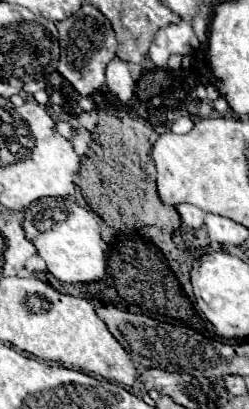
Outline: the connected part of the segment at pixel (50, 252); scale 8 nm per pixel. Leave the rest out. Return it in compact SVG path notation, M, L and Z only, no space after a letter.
M41 198L23 214L23 230L33 242L37 254L45 260L47 270L61 282L93 282L105 276L107 254L97 226L99 216L67 198Z

